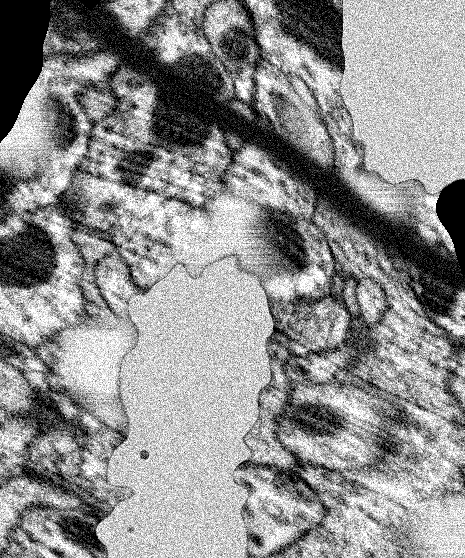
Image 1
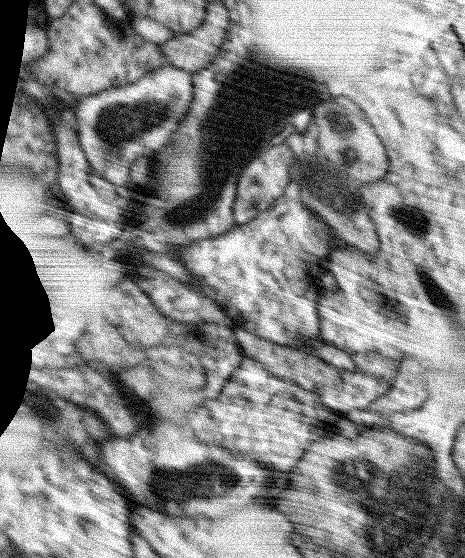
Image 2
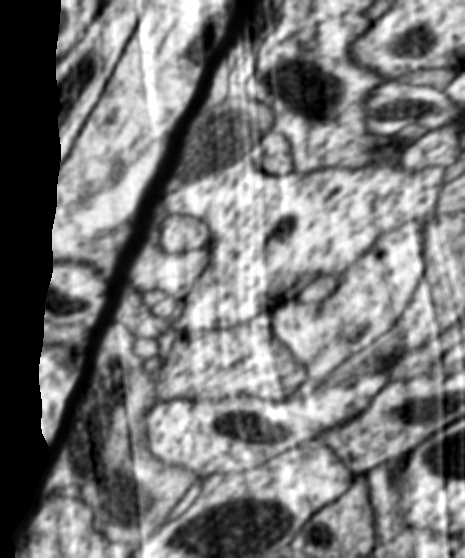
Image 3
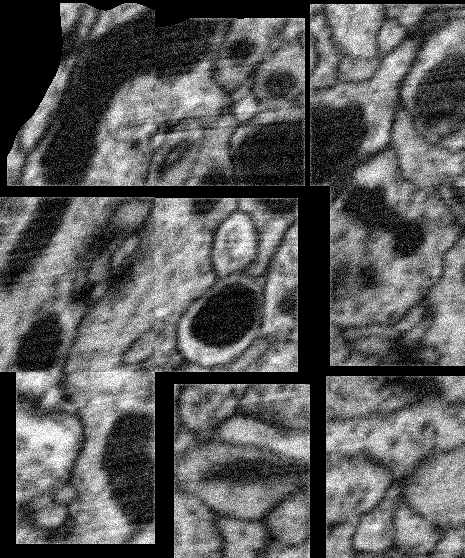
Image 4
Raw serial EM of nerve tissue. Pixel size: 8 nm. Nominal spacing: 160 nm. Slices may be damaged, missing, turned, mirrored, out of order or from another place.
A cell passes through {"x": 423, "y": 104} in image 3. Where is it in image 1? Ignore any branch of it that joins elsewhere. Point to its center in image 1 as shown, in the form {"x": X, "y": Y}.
{"x": 47, "y": 90}

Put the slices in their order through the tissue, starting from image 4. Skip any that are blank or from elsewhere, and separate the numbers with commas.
4, 1, 2, 3

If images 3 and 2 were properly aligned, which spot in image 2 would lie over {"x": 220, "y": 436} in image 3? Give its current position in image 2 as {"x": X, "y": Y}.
{"x": 267, "y": 476}

